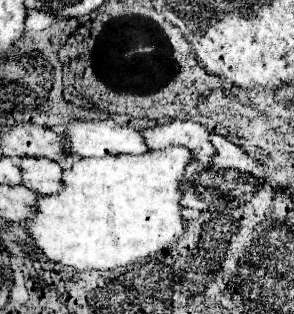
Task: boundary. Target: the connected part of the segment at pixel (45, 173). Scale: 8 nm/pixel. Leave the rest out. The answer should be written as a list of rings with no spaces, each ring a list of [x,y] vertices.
[[[21,158],[17,160],[23,172],[23,186],[51,196],[63,188],[63,168],[49,158]]]

